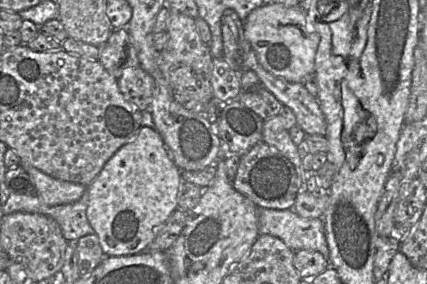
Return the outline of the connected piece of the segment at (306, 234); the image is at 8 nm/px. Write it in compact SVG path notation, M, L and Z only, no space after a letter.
M258 207L259 235L268 234L281 239L294 252L305 249L320 252L329 260L322 218L303 218L293 209Z

